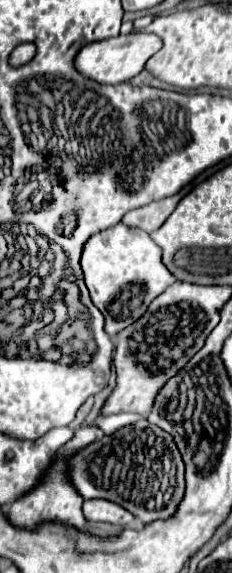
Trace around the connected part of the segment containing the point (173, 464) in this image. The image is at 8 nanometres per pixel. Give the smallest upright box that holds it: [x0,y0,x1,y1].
[69,419,185,523]

